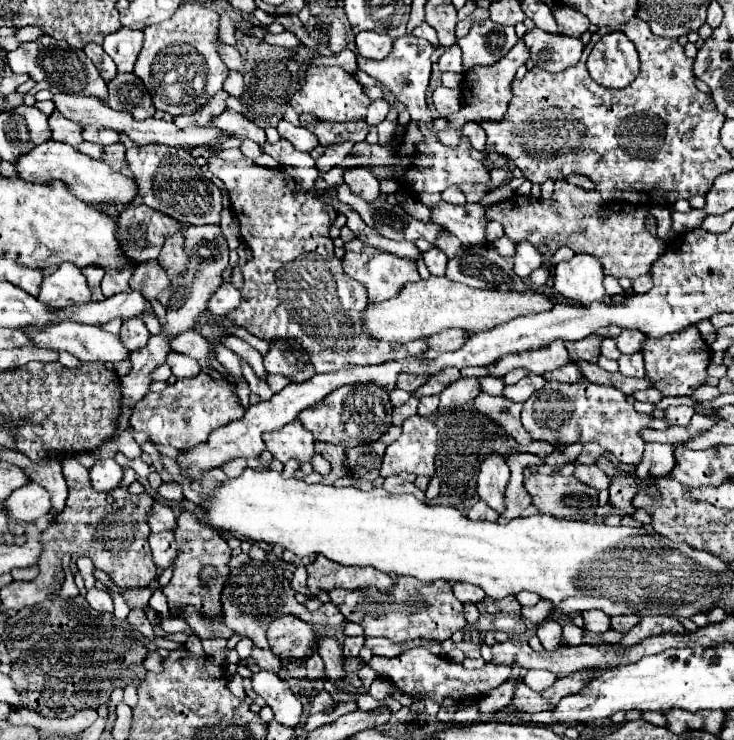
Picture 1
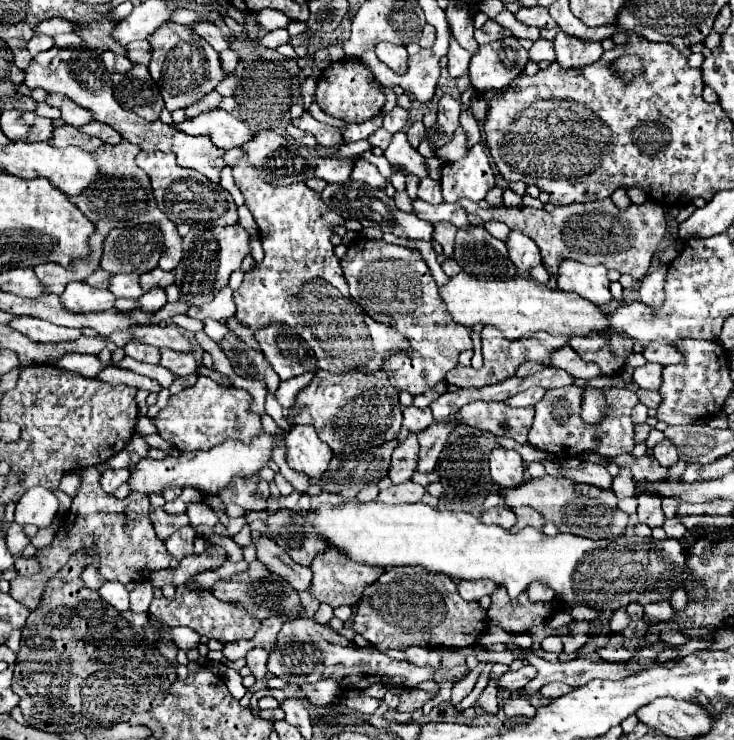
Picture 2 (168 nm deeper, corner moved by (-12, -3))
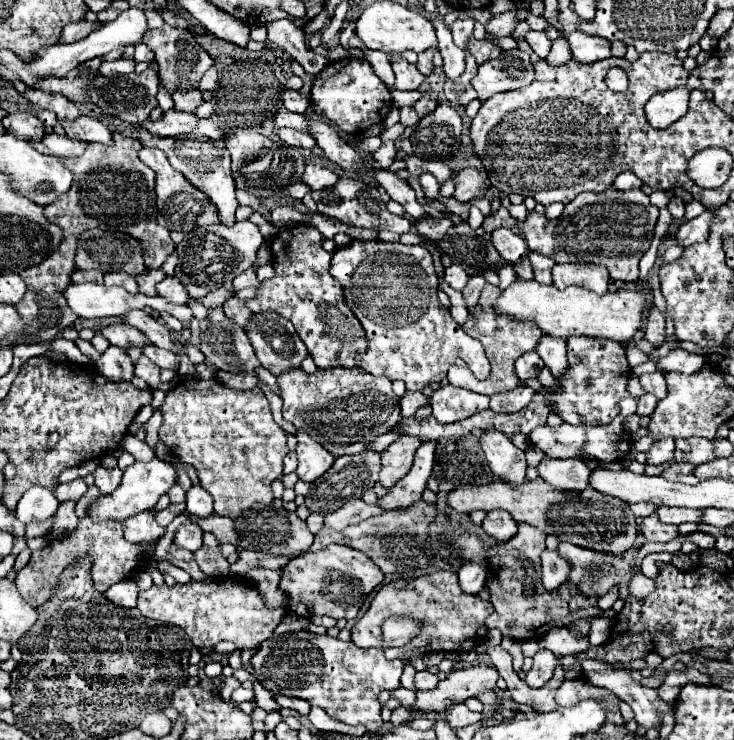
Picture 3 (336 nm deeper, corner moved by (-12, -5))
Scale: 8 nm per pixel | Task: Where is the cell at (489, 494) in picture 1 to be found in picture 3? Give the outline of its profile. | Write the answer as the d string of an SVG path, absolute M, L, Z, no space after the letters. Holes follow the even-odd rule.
M484 430L484 436L480 438L482 450L486 454L490 470L500 476L504 482L512 486L520 486L526 478L526 460L524 452L512 444L510 438L506 438L502 432L496 430Z

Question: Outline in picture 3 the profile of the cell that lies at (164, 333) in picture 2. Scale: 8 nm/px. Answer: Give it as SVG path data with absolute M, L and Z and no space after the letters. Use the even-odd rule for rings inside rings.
M108 324L108 326L98 326L100 334L114 346L120 346L120 348L130 348L130 346L136 346L136 348L144 348L144 346L152 346L152 342L148 340L148 336L144 336L140 330L128 326L128 324Z

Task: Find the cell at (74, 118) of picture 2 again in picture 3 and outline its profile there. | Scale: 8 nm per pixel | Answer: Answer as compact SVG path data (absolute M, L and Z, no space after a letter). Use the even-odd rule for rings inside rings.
M28 88L24 92L24 98L30 100L32 104L36 104L38 108L50 110L50 112L54 112L58 116L58 128L54 128L58 134L64 134L64 128L62 128L64 120L76 120L76 118L80 118L80 110L66 96L62 96L62 94L50 94L50 92Z

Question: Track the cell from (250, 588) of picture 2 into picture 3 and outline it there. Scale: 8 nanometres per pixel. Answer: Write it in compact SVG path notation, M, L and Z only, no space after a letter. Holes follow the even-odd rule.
M172 546L170 548L170 556L172 556L172 564L178 566L178 568L182 568L182 570L186 570L192 580L198 580L198 582L200 580L210 580L210 576L206 576L198 568L198 564L196 564L196 560L194 560L194 556L190 552L186 552L186 550L178 548L178 546Z

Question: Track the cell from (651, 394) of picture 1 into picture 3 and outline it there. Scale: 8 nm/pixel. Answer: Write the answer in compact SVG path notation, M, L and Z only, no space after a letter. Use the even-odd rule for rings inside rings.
M644 394L644 396L640 396L638 398L638 414L640 416L644 416L644 414L652 414L654 412L654 408L656 408L656 404L658 404L658 400L656 400L656 396L652 396L652 394Z

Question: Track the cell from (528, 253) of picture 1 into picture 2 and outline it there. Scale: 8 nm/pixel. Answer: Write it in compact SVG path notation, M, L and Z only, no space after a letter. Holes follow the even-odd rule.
M512 230L510 236L508 236L508 240L506 240L504 244L506 244L506 248L508 248L510 260L514 262L514 266L516 266L518 270L528 272L532 266L542 264L538 246L536 246L534 240L532 240L530 236L526 236L524 232Z

